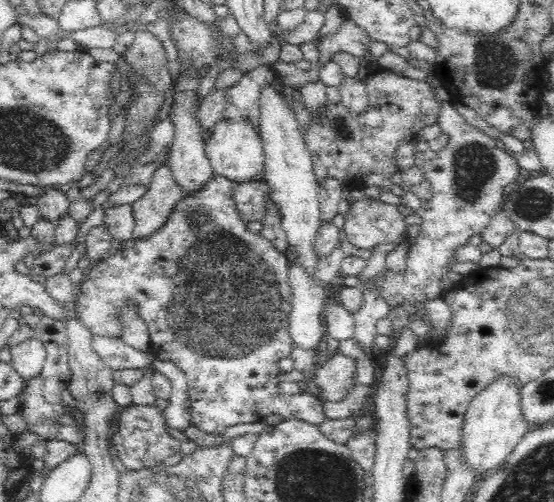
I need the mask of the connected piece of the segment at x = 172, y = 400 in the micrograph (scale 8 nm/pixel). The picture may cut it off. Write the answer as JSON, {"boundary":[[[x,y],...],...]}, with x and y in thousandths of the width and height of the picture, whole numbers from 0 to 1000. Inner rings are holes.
{"boundary":[[[282,715],[274,729],[298,759],[303,757],[310,775],[301,789],[303,809],[294,815],[301,847],[329,861],[345,849],[341,773],[334,745],[307,719]]]}

